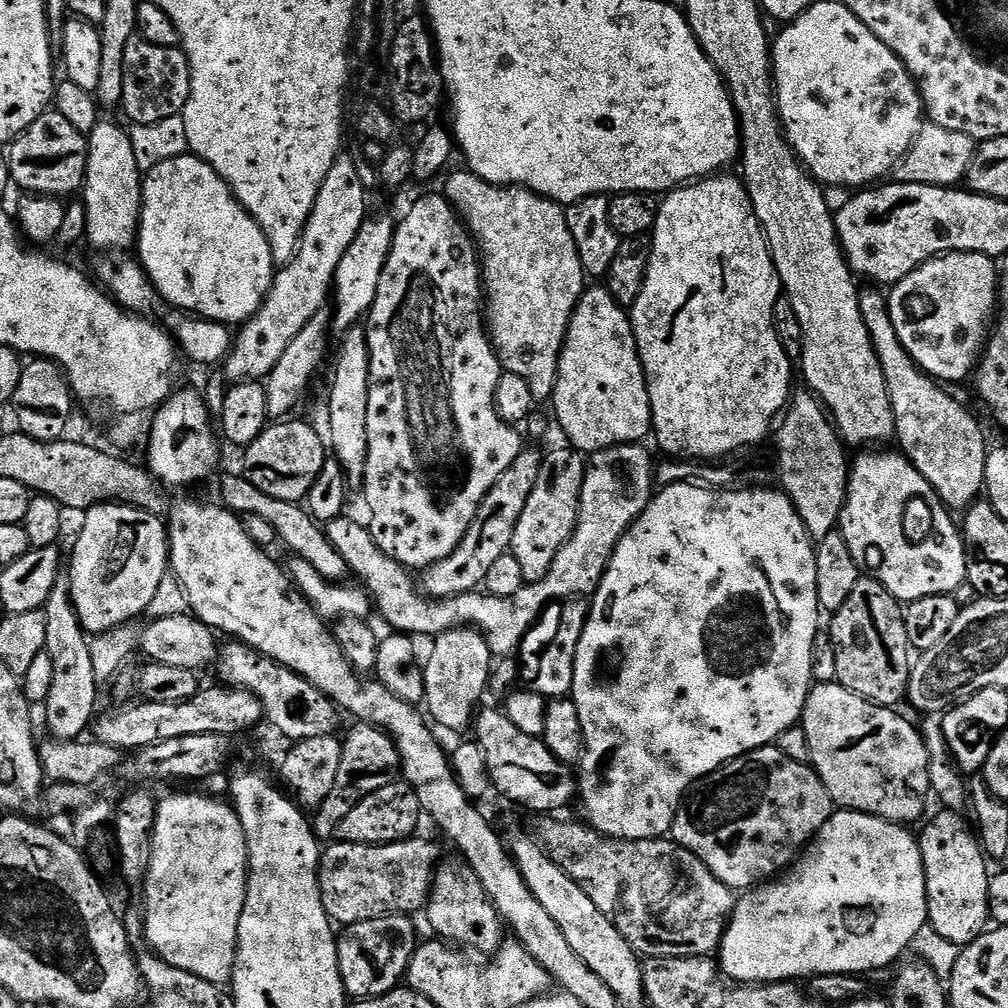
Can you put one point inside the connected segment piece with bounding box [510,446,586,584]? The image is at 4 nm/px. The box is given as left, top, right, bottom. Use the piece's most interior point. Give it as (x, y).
(550, 517)

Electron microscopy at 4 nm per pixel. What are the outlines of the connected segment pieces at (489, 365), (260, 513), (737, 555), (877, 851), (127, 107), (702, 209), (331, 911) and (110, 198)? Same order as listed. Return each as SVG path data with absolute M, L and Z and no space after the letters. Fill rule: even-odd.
M444 195L424 196L414 201L404 221L396 224L392 249L382 270L382 282L378 282L376 297L366 317L366 331L369 344L369 402L366 421L368 461L362 495L372 515L366 520L366 527L372 533L374 542L378 542L378 546L392 560L397 560L409 570L423 570L454 554L466 530L470 530L470 522L474 522L482 498L486 498L490 486L498 482L502 470L506 470L506 466L518 458L522 447L520 436L516 433L519 431L513 425L506 424L494 406L494 390L498 390L502 369L492 348L492 341L488 339L486 320L482 315L482 264L478 259L478 249L464 221Z
M242 474L221 478L218 500L229 512L235 512L241 518L253 516L270 522L270 526L274 526L276 531L277 541L281 545L284 543L295 559L310 562L310 566L314 566L314 570L318 570L322 578L330 582L340 582L343 581L343 576L349 575L346 558L342 558L342 554L334 550L325 529L309 514L307 507L297 502L286 502L282 498L270 498L270 494L262 494L262 490L258 490L258 486L250 486L250 482Z
M691 482L663 485L618 542L599 586L591 593L588 620L584 623L582 638L578 638L578 654L574 654L570 699L578 710L584 735L584 751L578 761L578 804L580 800L584 807L583 819L603 836L612 836L615 840L667 837L684 793L697 780L709 776L728 760L745 756L756 748L775 745L783 732L797 727L804 715L808 693L814 687L812 651L814 638L822 628L820 616L814 541L802 518L798 518L798 510L794 510L790 498L782 490L772 486L721 490ZM602 666L612 673L600 676Z
M847 810L833 811L831 818L818 830L816 839L801 851L798 859L783 874L743 893L744 896L732 905L732 915L728 917L728 926L724 930L724 937L720 940L718 949L718 963L721 972L731 980L738 980L741 984L779 984L781 982L796 982L805 976L829 976L830 974L868 974L876 972L887 964L895 965L905 955L904 951L913 947L915 935L928 924L928 895L926 894L926 878L924 877L924 863L920 853L920 841L917 833L911 827L896 824L892 820L883 820L870 814L849 812Z
M139 34L133 36L130 42L126 42L126 54L122 58L122 102L120 108L129 116L133 125L156 124L164 119L181 115L191 93L192 71L183 48L154 46L154 42L146 42Z
M713 174L673 188L659 201L656 224L650 231L652 242L650 266L646 270L642 294L638 294L630 309L634 338L640 351L644 377L648 383L654 440L656 436L661 450L668 452L664 454L669 457L687 458L692 462L716 462L721 458L731 457L741 450L748 450L744 448L750 447L751 444L762 443L767 436L769 439L774 421L787 409L788 401L794 392L792 364L788 361L791 360L790 353L784 349L776 332L776 302L781 299L782 285L768 249L768 239L764 237L764 227L754 214L754 206L750 202L748 191L744 189L743 179L739 175L724 175L728 174Z
M416 839L395 844L329 843L320 857L320 893L328 919L347 926L379 916L421 911L427 905L432 874L441 856L430 841Z
M98 123L88 135L88 172L84 176L82 203L86 210L86 240L93 244L93 249L128 250L137 243L140 205L144 203L142 173L134 158L129 133L116 124Z

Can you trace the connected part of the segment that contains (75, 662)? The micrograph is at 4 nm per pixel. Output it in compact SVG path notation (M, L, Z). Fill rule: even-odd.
M64 574L57 577L56 584L42 607L42 650L50 654L50 662L54 666L50 694L42 705L44 720L52 731L49 733L58 740L79 740L85 735L87 728L89 731L93 727L94 717L97 715L98 681L94 674L94 658L90 658L90 636L80 625L80 619L72 605L68 577Z

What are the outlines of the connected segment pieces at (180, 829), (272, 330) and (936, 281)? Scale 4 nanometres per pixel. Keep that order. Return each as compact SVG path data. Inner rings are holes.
M176 792L173 796L161 799L156 805L156 821L152 831L152 857L148 866L148 875L144 877L142 891L144 891L144 940L151 951L170 966L178 970L186 970L198 978L211 984L227 985L232 979L234 962L236 961L236 943L238 942L238 922L242 918L242 906L246 902L248 889L248 843L246 834L242 830L242 822L236 816L236 809L231 803L215 800L212 796L199 796L196 792Z
M341 152L319 188L314 210L300 237L295 258L275 273L267 298L255 315L241 325L241 332L233 341L233 347L222 366L222 374L229 383L267 377L295 335L314 314L323 311L335 283L338 264L368 217L366 198L368 191L362 186L353 155Z
M977 252L933 257L893 285L886 296L890 318L902 346L920 371L944 384L971 375L998 304L998 289L997 263Z

